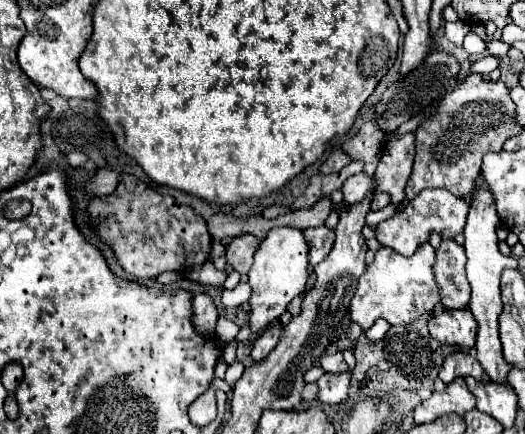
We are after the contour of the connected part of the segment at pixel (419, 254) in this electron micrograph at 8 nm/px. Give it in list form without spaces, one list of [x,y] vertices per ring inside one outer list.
[[[430,243],[420,245],[412,257],[402,257],[394,249],[378,249],[374,263],[358,279],[356,295],[350,301],[350,319],[364,331],[374,325],[376,319],[384,319],[390,325],[408,325],[424,313],[432,313],[440,305],[440,291],[434,279],[436,251]]]

